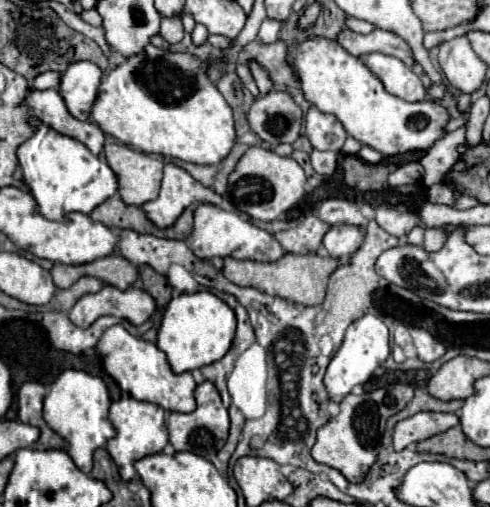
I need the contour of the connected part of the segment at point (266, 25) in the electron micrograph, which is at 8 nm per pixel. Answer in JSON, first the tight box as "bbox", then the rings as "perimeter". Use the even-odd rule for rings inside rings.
{"bbox":[260,19,282,43],"perimeter":[[[264,19],[262,21],[262,27],[260,27],[260,41],[262,43],[274,43],[278,39],[278,33],[282,29],[282,23],[280,21],[274,21],[274,19]]]}

